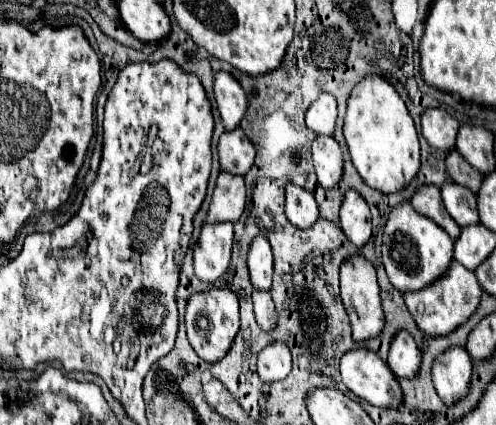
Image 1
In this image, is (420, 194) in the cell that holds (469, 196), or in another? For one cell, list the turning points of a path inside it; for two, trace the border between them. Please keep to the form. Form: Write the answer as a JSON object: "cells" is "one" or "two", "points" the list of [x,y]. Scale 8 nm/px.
{"cells":"two","points":[[441,188],[442,200],[445,209],[447,209],[447,213],[449,213],[449,215],[453,217],[453,219],[462,228]]}

